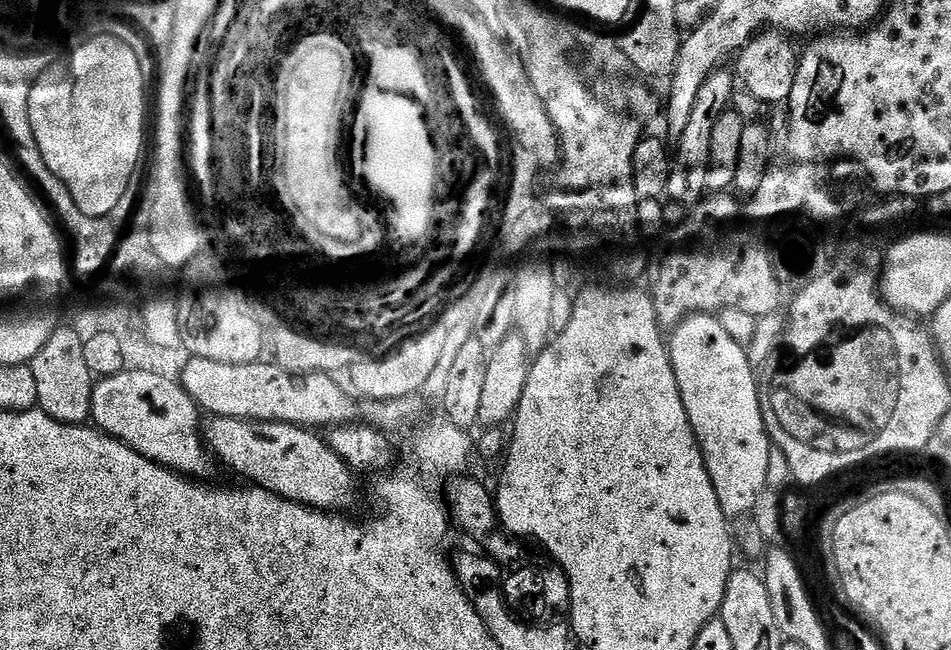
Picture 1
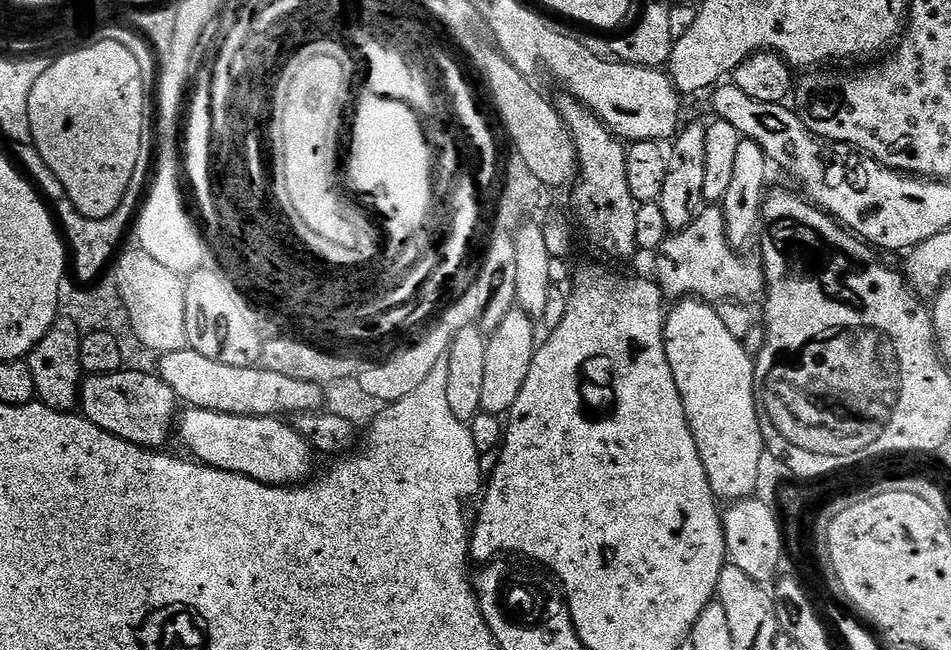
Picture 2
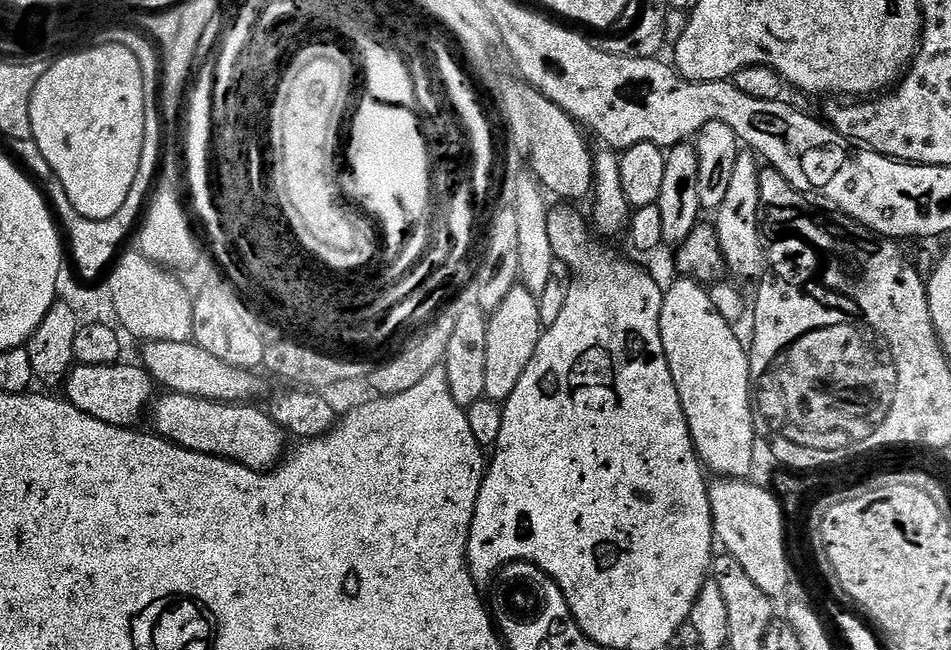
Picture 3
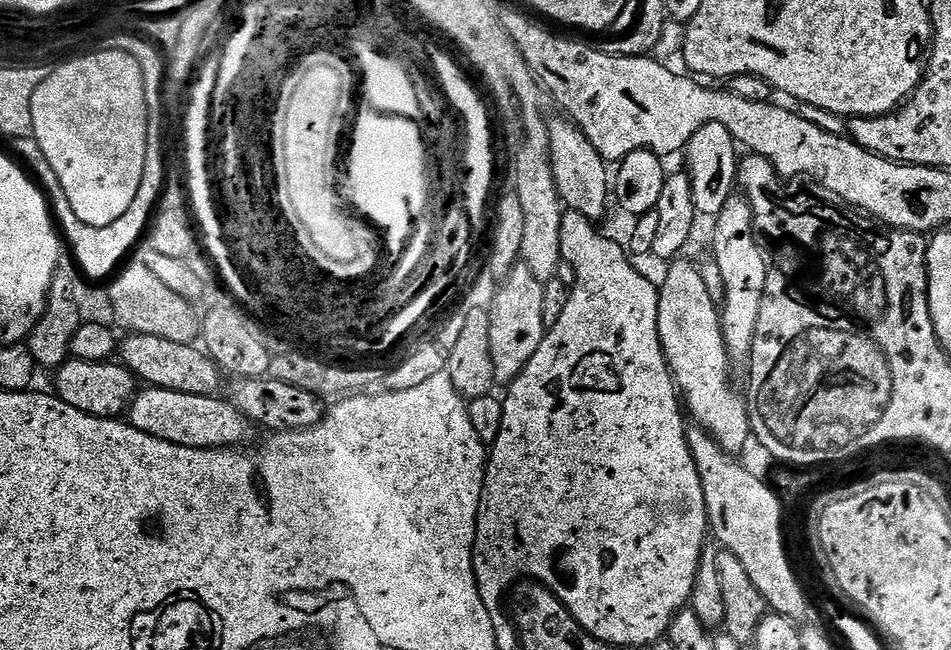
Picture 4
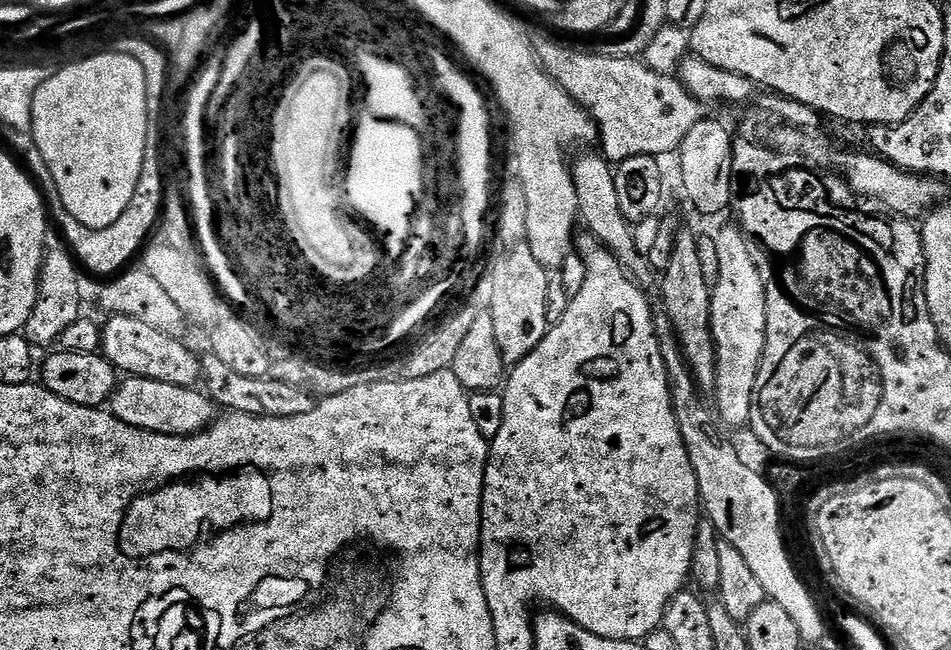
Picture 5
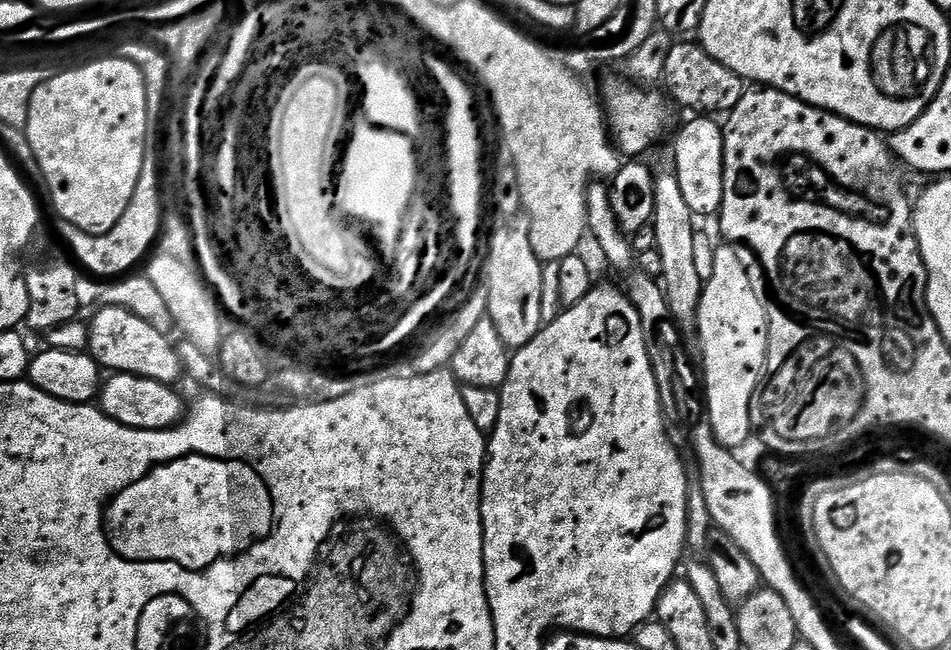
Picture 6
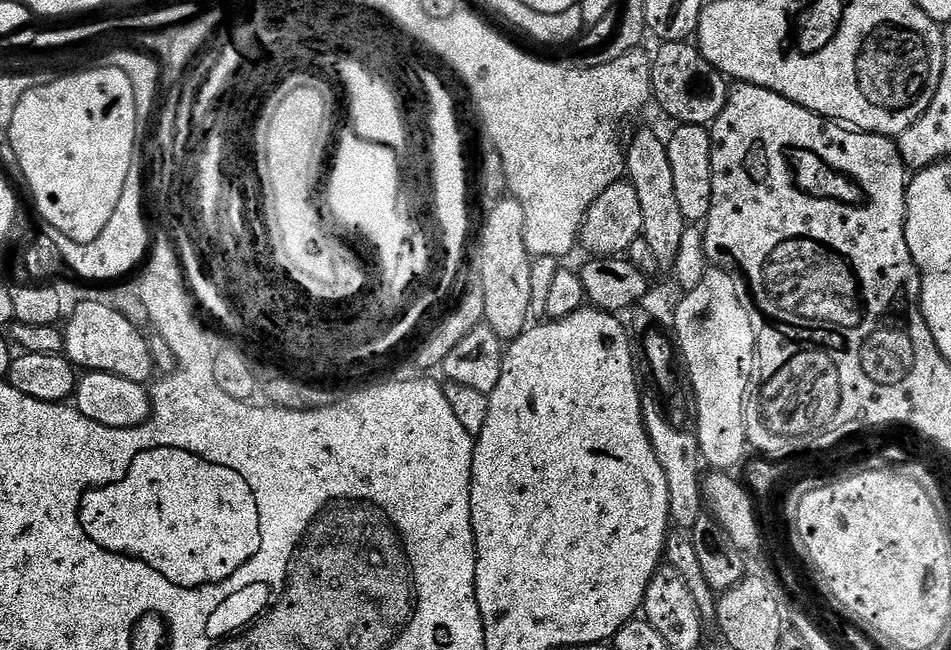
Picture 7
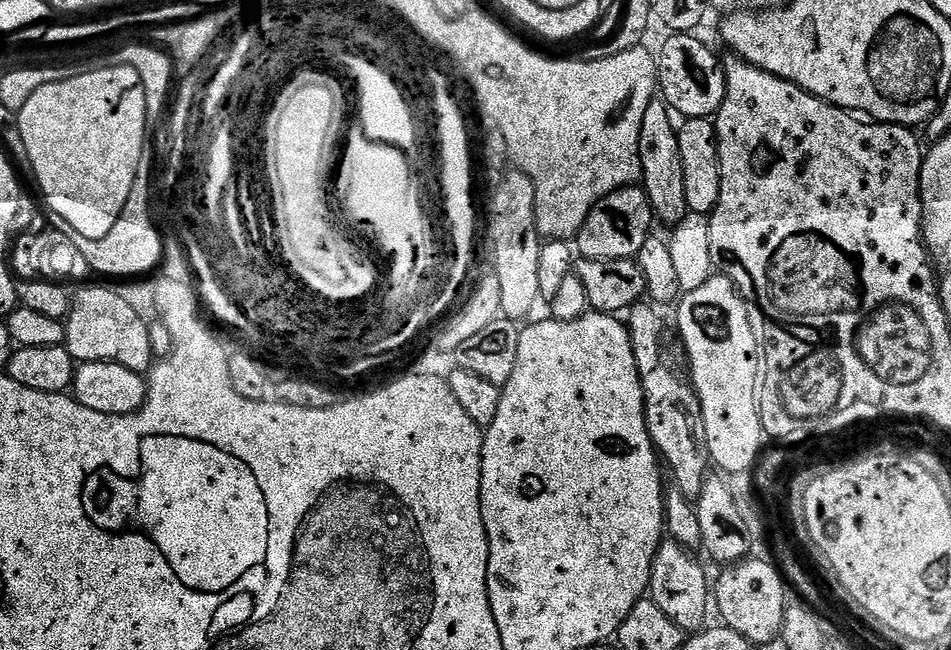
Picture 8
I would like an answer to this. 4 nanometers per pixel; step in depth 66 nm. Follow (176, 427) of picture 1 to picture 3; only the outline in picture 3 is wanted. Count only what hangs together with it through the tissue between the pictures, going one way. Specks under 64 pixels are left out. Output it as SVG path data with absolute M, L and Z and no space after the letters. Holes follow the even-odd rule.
M120 362L90 365L77 363L66 377L66 389L68 388L66 398L71 404L78 406L78 410L82 410L82 414L90 414L90 418L98 418L98 422L110 422L110 426L131 428L139 425L138 422L143 416L145 419L146 413L149 411L150 405L153 403L154 395L152 396L152 388L154 389L154 381L152 375L139 363L116 363Z

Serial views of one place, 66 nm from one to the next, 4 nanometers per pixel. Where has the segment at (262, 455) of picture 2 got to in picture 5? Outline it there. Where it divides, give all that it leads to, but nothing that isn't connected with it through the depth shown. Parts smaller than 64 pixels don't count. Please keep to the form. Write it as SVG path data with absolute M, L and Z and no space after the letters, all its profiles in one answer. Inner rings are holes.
M128 376L117 383L116 390L112 393L110 411L113 416L117 416L122 422L135 428L167 436L193 436L196 432L205 431L218 415L217 405L213 403L211 397L203 391L196 391L195 387L170 386L170 382L154 382L150 378Z

